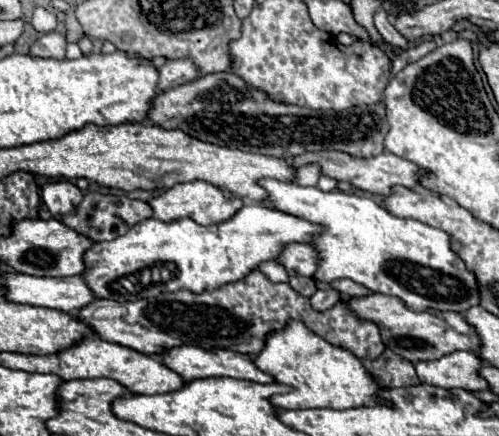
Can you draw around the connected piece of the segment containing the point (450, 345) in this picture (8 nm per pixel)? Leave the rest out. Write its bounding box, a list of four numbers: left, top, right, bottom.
[350,294,482,362]

